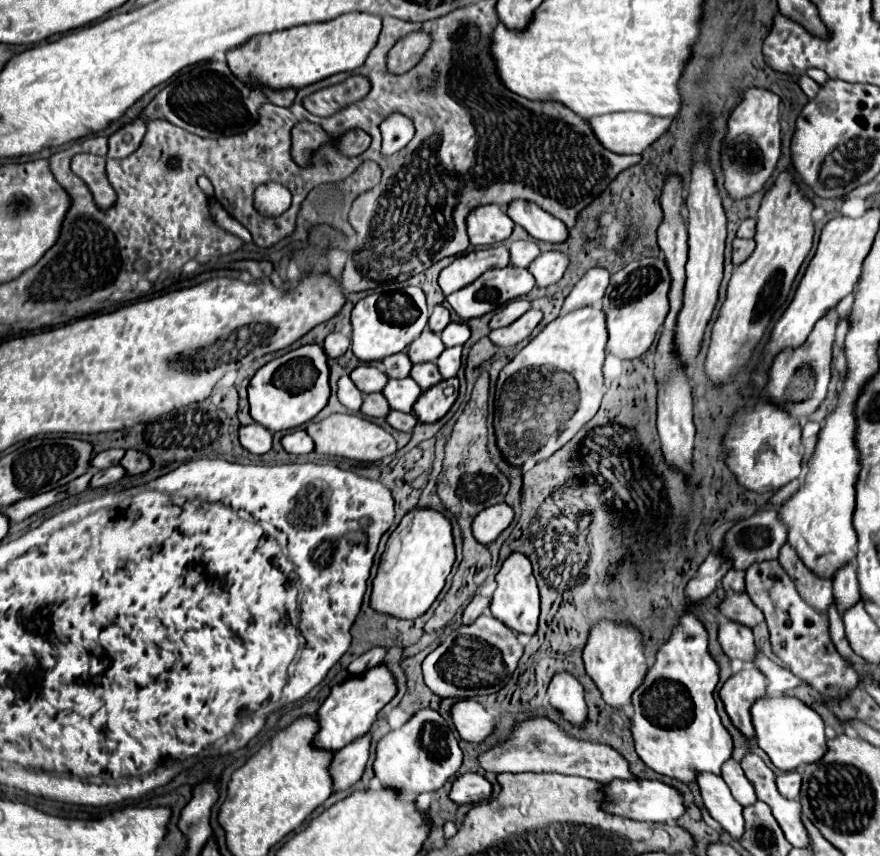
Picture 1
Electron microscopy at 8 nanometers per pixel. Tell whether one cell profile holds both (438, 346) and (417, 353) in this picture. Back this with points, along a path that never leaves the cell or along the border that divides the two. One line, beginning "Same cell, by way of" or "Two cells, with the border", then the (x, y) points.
Same cell, by way of (427, 352)

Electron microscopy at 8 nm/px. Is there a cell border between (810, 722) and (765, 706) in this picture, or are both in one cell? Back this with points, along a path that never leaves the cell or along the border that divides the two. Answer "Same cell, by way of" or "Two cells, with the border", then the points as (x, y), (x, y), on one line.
Same cell, by way of (789, 709)

